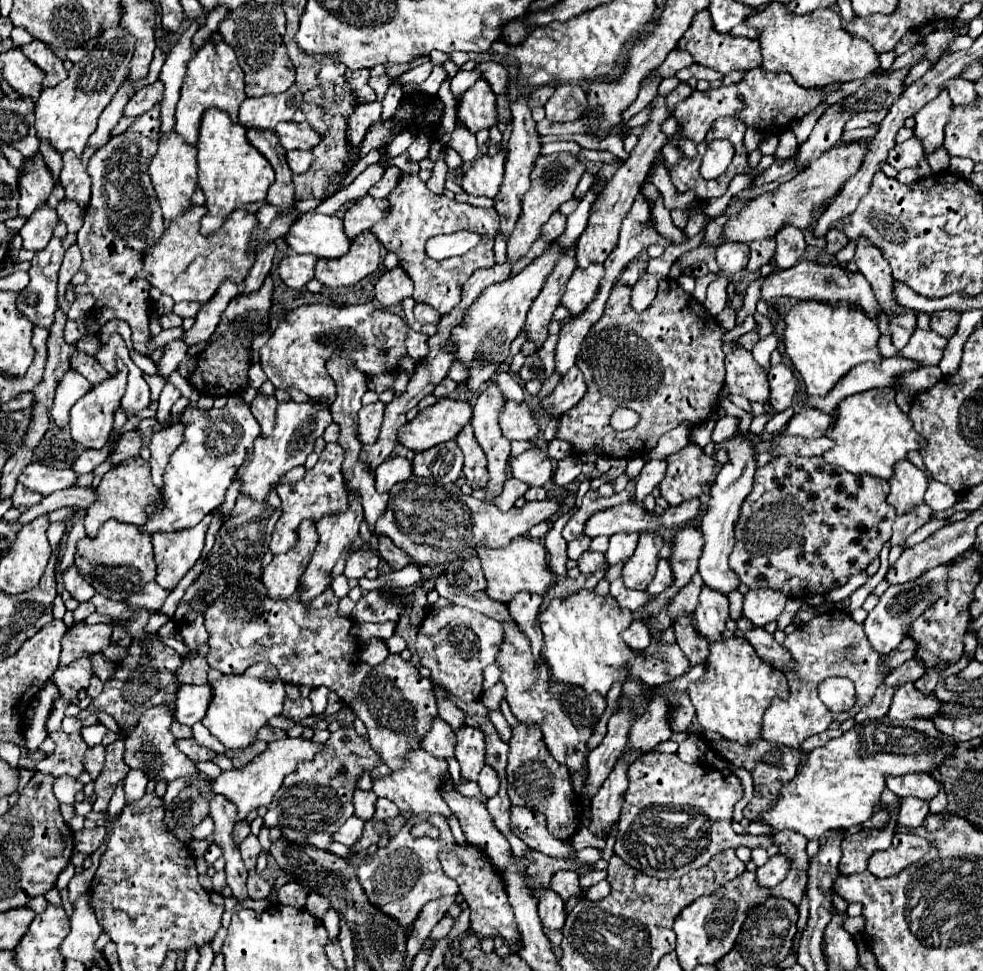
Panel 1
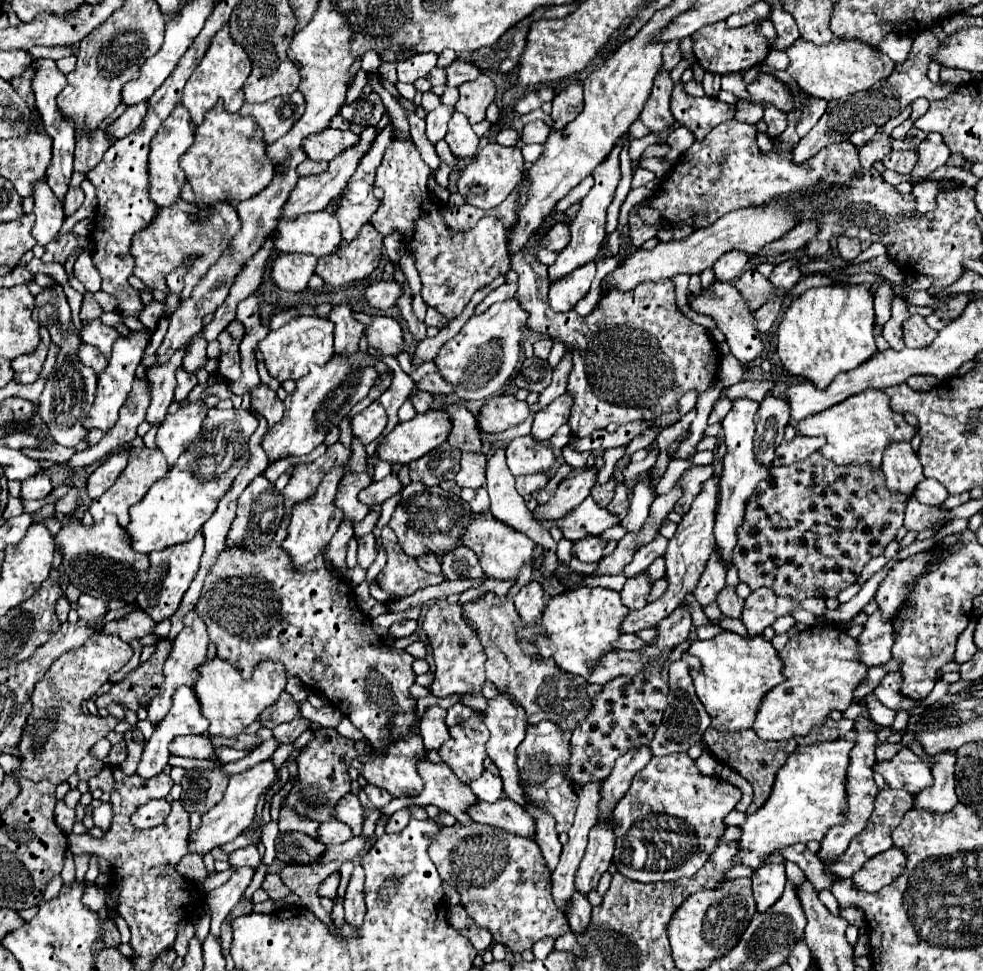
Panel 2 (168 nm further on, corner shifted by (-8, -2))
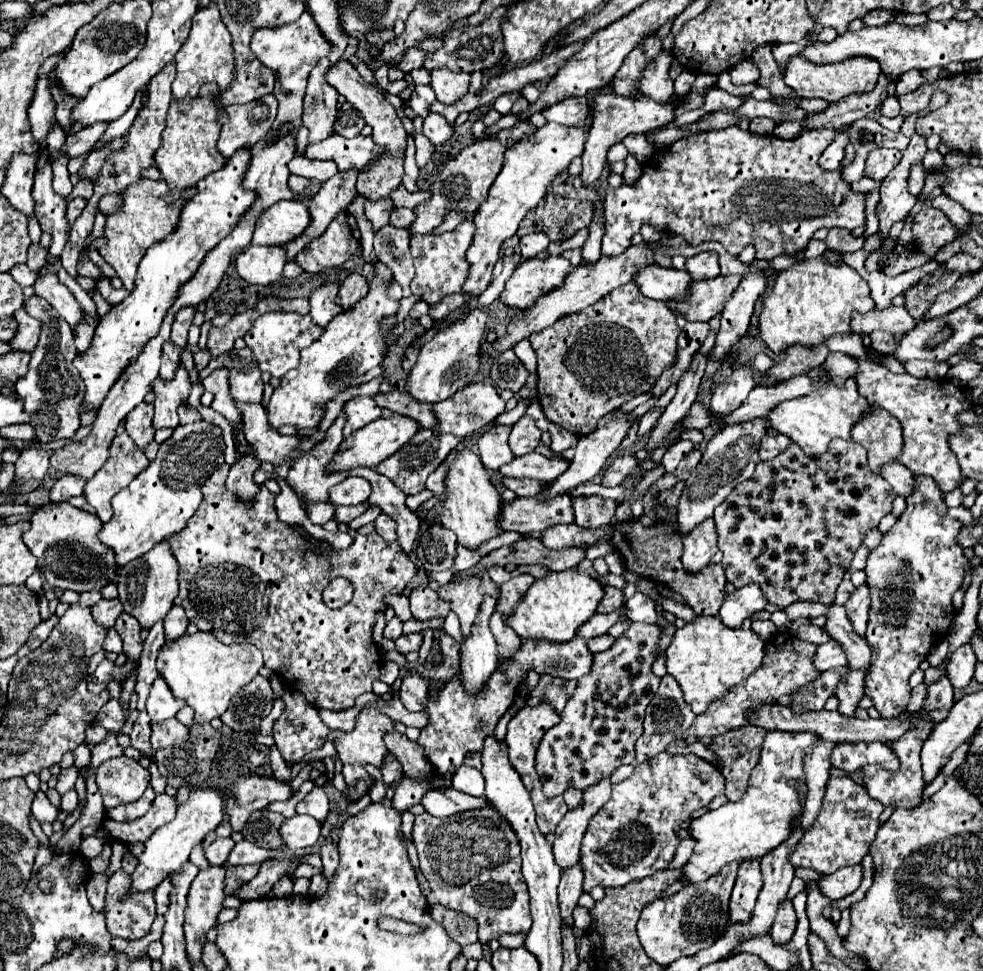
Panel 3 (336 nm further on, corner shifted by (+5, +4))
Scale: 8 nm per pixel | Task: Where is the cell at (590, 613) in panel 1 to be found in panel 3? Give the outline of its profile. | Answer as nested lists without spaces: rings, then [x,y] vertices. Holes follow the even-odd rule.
[[[565,569],[559,573],[551,571],[547,577],[535,579],[535,585],[529,587],[529,591],[517,603],[515,613],[509,617],[509,625],[523,639],[565,643],[571,641],[577,635],[579,627],[597,613],[603,595],[605,593],[601,583],[585,571],[577,569]]]

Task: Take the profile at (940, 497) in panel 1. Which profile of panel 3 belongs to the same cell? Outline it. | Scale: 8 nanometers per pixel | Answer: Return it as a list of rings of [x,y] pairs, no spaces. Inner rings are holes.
[[[901,463],[885,465],[885,473],[881,473],[881,477],[897,491],[897,495],[907,497],[913,493],[915,475],[909,469],[905,469],[905,465],[901,465]]]

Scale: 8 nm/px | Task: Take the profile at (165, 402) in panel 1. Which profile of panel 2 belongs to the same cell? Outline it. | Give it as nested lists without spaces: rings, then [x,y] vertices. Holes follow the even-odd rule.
[[[178,367],[178,373],[176,373],[176,393],[174,393],[174,399],[176,401],[182,401],[188,397],[188,393],[192,391],[192,387],[196,385],[196,375],[194,373],[188,373],[184,367]]]

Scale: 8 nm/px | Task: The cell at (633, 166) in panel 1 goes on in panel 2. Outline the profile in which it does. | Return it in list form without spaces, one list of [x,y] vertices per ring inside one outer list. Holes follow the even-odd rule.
[[[662,67],[662,75],[654,79],[654,91],[650,93],[646,107],[642,109],[640,121],[650,131],[664,131],[674,123],[674,117],[670,113],[670,95],[672,95],[672,79],[670,73]]]

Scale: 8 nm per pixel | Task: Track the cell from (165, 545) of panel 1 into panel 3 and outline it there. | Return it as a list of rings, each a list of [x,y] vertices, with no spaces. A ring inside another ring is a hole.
[[[161,541],[149,553],[137,557],[137,561],[129,561],[129,565],[121,567],[117,581],[119,601],[123,603],[125,611],[139,621],[141,627],[151,629],[155,621],[163,619],[169,613],[173,599],[177,597],[177,577],[179,565],[171,551],[171,545],[167,541]]]

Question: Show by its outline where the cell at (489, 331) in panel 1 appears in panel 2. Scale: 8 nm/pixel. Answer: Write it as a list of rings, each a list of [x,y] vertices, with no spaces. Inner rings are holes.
[[[516,299],[494,303],[482,315],[470,317],[460,333],[442,345],[434,357],[434,363],[442,379],[452,383],[454,395],[458,395],[462,401],[484,401],[504,387],[504,383],[516,371],[520,337],[526,319],[528,313]]]

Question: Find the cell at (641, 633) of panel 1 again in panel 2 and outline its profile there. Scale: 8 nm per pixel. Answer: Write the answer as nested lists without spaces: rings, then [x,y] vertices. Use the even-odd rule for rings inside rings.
[[[628,633],[628,635],[620,635],[618,639],[616,639],[616,643],[614,643],[614,649],[626,649],[626,651],[640,651],[642,647],[644,647],[646,643],[640,639],[640,637],[636,637],[634,633]]]

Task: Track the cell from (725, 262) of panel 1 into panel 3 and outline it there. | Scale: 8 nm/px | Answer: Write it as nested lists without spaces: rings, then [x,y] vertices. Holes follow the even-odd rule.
[[[703,251],[699,255],[693,255],[693,257],[687,259],[685,269],[691,273],[691,277],[695,281],[713,279],[721,271],[721,267],[719,267],[719,255],[715,251]]]

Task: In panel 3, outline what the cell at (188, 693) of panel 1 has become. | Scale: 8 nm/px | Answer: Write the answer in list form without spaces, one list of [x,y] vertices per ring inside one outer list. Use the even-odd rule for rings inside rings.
[[[161,677],[155,679],[149,699],[147,699],[147,713],[149,713],[151,721],[163,723],[165,719],[175,717],[181,711],[181,707],[185,707],[185,701],[175,699],[169,685]]]

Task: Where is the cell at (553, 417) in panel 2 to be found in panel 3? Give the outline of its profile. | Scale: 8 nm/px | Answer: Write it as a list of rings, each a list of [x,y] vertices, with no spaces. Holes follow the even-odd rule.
[[[523,415],[515,425],[509,435],[509,445],[515,455],[527,455],[535,451],[535,447],[541,441],[541,431],[537,429],[535,421],[529,415]]]

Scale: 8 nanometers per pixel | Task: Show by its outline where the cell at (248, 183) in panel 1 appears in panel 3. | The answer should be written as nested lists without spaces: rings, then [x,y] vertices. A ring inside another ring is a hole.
[[[203,85],[199,97],[195,97],[193,101],[173,99],[173,105],[169,107],[165,137],[161,149],[155,153],[155,163],[175,199],[181,197],[185,189],[195,187],[203,177],[207,177],[211,171],[219,171],[227,163],[227,157],[223,157],[217,149],[221,129],[219,123],[221,105],[215,101],[215,95],[217,85]],[[181,107],[189,107],[189,111],[181,111]]]

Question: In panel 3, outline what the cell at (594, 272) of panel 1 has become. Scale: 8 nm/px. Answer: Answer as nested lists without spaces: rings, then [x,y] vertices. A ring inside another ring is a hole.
[[[549,257],[545,261],[541,259],[527,259],[527,261],[521,261],[515,269],[515,273],[509,277],[509,281],[505,283],[505,289],[501,293],[501,299],[511,305],[511,307],[517,307],[517,309],[529,309],[535,305],[535,301],[539,297],[543,297],[545,293],[557,289],[563,285],[565,277],[569,275],[569,269],[571,269],[571,261],[565,259],[565,257]]]

